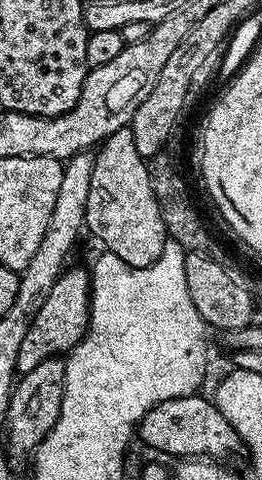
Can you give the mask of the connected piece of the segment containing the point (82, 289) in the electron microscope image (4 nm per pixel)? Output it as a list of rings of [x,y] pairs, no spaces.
[[[68,266],[53,285],[45,305],[41,305],[33,325],[29,325],[29,333],[25,333],[25,341],[21,341],[21,349],[17,353],[16,372],[20,376],[25,376],[33,369],[37,369],[41,361],[54,359],[70,352],[71,348],[82,339],[90,313],[91,277],[88,268]]]

